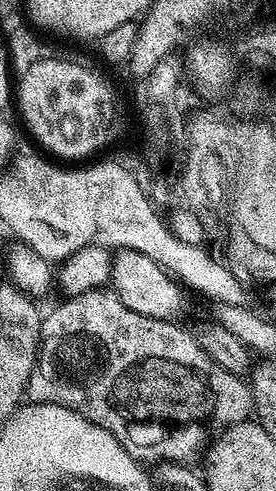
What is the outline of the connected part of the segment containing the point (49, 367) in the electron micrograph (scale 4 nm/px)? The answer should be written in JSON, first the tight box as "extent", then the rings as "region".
{"extent":[27,288,254,462],"region":[[[96,288],[93,292],[86,294],[78,294],[77,296],[67,297],[52,313],[43,317],[40,326],[40,353],[36,355],[36,365],[28,379],[27,399],[33,404],[57,404],[58,406],[66,406],[70,410],[74,410],[78,414],[82,414],[90,422],[94,422],[98,426],[102,426],[102,430],[106,430],[110,434],[114,434],[114,438],[118,438],[118,442],[128,451],[135,460],[141,462],[163,462],[166,460],[174,460],[177,462],[191,461],[191,456],[196,451],[203,449],[205,445],[213,439],[214,434],[219,434],[231,424],[237,424],[243,420],[249,419],[253,415],[254,405],[252,402],[252,389],[239,375],[231,373],[230,370],[223,369],[218,362],[214,362],[210,358],[210,354],[206,354],[198,342],[195,341],[193,333],[187,328],[179,328],[176,322],[172,320],[159,320],[158,318],[150,318],[138,314],[134,310],[130,310],[130,306],[126,306],[117,298],[115,292],[105,290],[104,288]]]}

